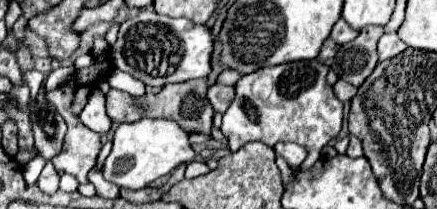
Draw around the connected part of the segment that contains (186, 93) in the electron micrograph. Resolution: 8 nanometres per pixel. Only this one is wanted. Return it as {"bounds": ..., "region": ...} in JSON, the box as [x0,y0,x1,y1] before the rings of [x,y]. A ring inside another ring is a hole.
{"bounds":[106,79,214,137],"region":[[[192,79],[192,81],[184,81],[184,83],[166,85],[158,93],[146,93],[142,97],[132,97],[124,91],[110,89],[106,93],[106,113],[114,123],[140,121],[142,117],[154,117],[154,119],[164,117],[164,119],[172,119],[178,125],[182,125],[182,129],[190,135],[192,133],[202,133],[202,135],[210,137],[214,111],[210,109],[210,103],[206,101],[206,89],[208,89],[206,79]]]}

